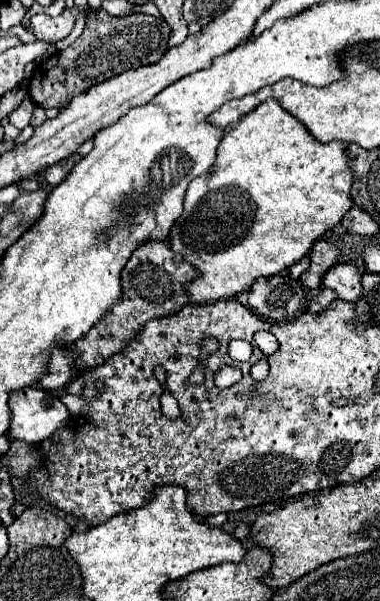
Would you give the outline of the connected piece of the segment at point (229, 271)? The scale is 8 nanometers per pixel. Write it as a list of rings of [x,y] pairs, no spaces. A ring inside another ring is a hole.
[[[267,99],[263,101],[259,107],[255,107],[249,115],[241,117],[237,125],[231,127],[231,131],[227,131],[217,147],[217,159],[215,165],[211,167],[211,171],[207,175],[201,175],[197,179],[193,179],[193,183],[189,183],[187,193],[185,193],[185,209],[183,215],[173,223],[171,233],[169,233],[169,243],[171,249],[175,253],[181,253],[181,257],[185,261],[189,261],[191,265],[195,265],[195,269],[199,269],[199,277],[195,277],[193,281],[185,283],[185,289],[189,293],[189,303],[193,305],[203,305],[203,303],[211,303],[211,301],[221,301],[221,299],[229,299],[233,295],[245,293],[251,283],[259,277],[271,277],[277,275],[281,271],[285,271],[287,267],[291,267],[293,263],[297,263],[301,257],[305,257],[309,253],[309,249],[313,247],[313,243],[331,227],[335,227],[343,215],[347,213],[347,209],[353,207],[349,189],[351,189],[351,167],[347,163],[347,143],[341,141],[331,141],[331,143],[319,143],[313,135],[309,135],[309,131],[295,119],[291,117],[285,109],[281,109],[281,105],[275,99]]]

